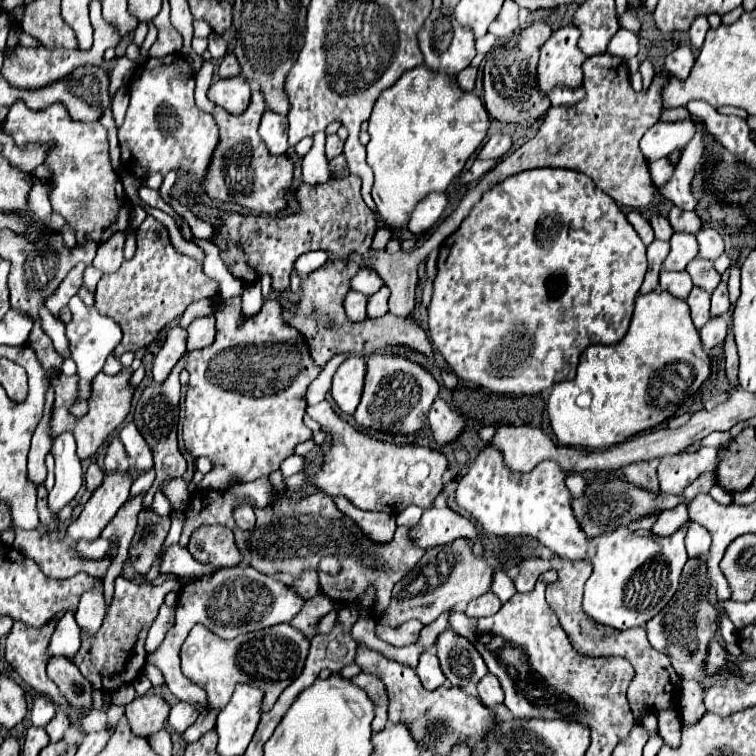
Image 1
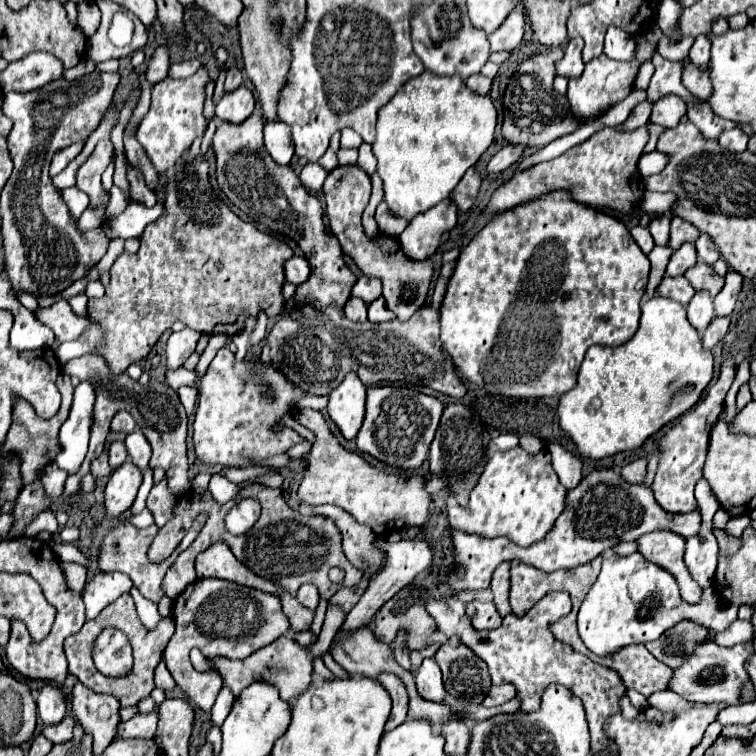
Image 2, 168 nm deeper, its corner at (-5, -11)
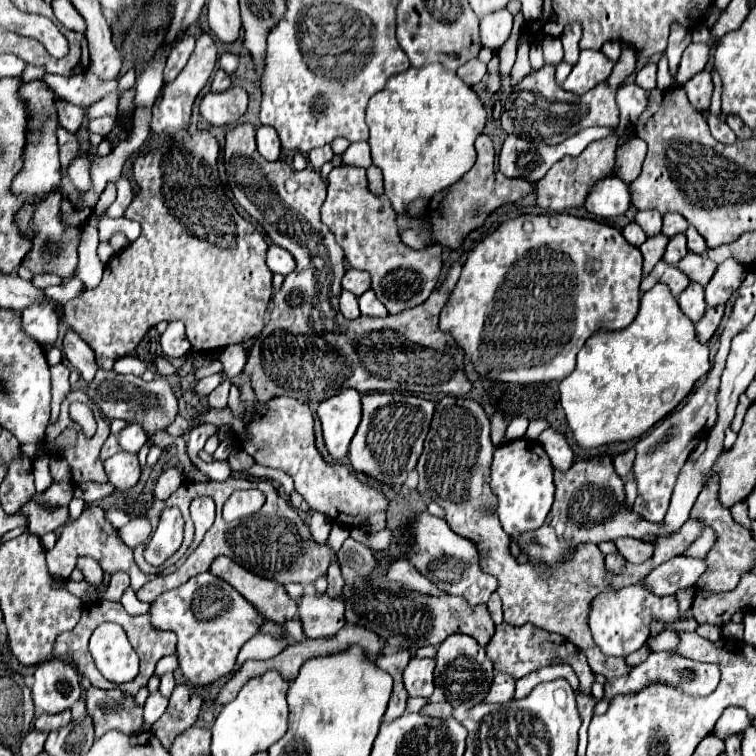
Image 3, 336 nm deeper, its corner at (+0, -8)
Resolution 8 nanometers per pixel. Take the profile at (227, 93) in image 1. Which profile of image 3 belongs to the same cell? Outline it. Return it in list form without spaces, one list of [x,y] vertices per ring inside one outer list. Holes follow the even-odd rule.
[[[229,87],[223,93],[205,93],[199,111],[215,127],[233,125],[247,111],[247,91],[243,87]]]

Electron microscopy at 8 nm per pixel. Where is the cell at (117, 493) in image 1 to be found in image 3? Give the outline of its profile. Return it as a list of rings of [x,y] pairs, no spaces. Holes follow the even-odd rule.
[[[119,451],[117,455],[113,455],[111,459],[105,461],[105,473],[109,477],[109,483],[119,489],[119,491],[127,491],[131,489],[141,475],[141,465],[137,459],[137,453],[127,453],[127,451]]]

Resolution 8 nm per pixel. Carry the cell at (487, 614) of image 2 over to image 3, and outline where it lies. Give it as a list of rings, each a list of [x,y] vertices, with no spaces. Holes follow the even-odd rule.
[[[371,575],[355,581],[351,587],[343,587],[345,619],[351,625],[359,625],[379,635],[387,649],[407,649],[435,645],[439,647],[449,635],[463,633],[475,637],[481,647],[487,647],[489,639],[495,635],[495,623],[487,611],[487,605],[467,605],[461,597],[429,597],[423,593],[407,591],[397,581],[389,581],[383,575]]]

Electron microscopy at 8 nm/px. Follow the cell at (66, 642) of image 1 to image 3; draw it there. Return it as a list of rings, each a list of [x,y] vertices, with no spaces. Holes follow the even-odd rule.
[[[65,581],[65,589],[67,589],[69,593],[73,593],[75,597],[79,597],[79,599],[85,595],[85,591],[87,591],[89,587],[93,587],[93,585],[89,585],[87,581],[81,581],[81,583],[75,583],[75,581]]]

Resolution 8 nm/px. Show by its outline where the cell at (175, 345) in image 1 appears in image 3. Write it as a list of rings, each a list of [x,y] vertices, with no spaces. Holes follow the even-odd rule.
[[[171,321],[165,329],[165,333],[161,335],[159,339],[161,343],[161,349],[167,357],[171,359],[177,359],[177,357],[183,357],[187,355],[189,351],[189,341],[187,341],[187,335],[185,335],[185,325],[183,321]]]

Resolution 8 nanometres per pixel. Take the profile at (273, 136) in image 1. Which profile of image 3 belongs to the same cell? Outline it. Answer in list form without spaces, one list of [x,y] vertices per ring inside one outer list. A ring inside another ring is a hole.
[[[265,125],[257,129],[257,151],[267,159],[267,161],[277,161],[281,155],[281,145],[279,145],[279,135],[273,129],[267,129]]]

